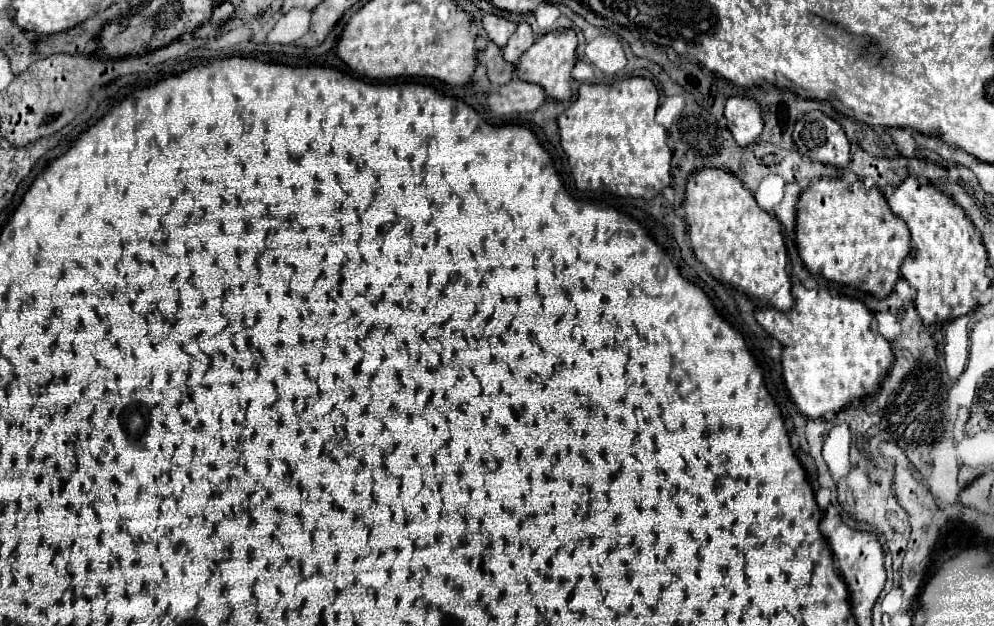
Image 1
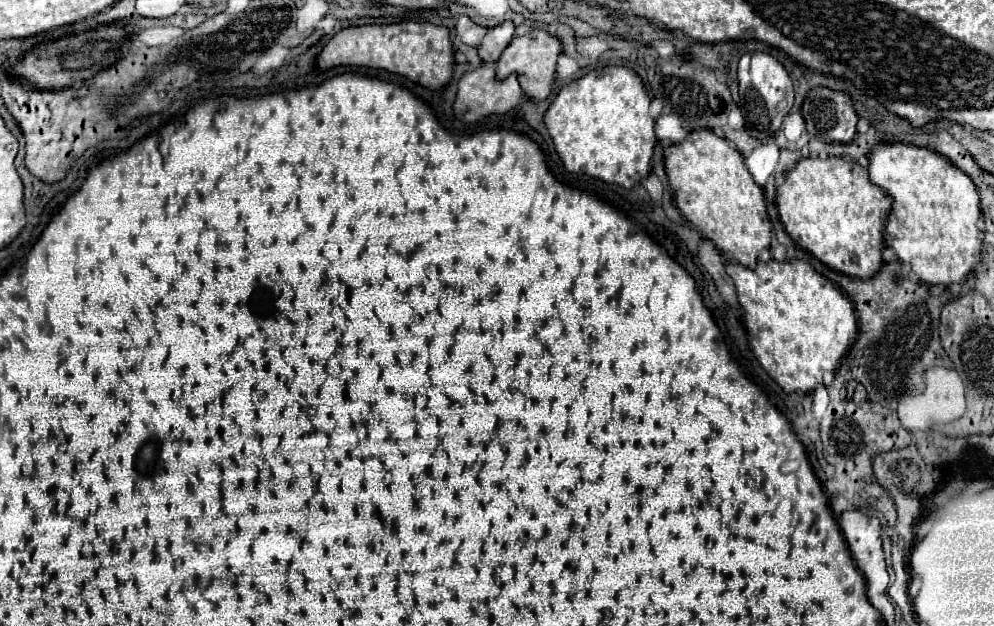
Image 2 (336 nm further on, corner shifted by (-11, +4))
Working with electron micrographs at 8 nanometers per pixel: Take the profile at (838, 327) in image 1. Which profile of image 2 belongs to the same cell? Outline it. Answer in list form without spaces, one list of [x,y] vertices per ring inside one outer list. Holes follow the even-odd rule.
[[[770,260],[758,264],[756,270],[744,268],[738,262],[726,266],[728,276],[736,284],[738,300],[746,312],[750,348],[760,366],[784,392],[810,394],[810,390],[824,384],[826,372],[830,380],[856,340],[858,318],[854,304],[836,284],[818,274],[804,260]]]

